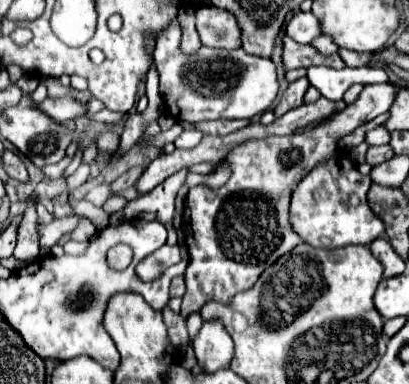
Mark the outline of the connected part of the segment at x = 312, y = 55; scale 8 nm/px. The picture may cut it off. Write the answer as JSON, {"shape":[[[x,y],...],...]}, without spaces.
{"shape":[[[285,37],[283,45],[285,45],[283,47],[283,63],[285,63],[287,71],[297,69],[297,67],[313,67],[313,65],[327,65],[327,67],[335,67],[335,69],[345,67],[339,53],[323,55],[313,45],[301,45],[301,43],[293,41],[291,37]]]}

